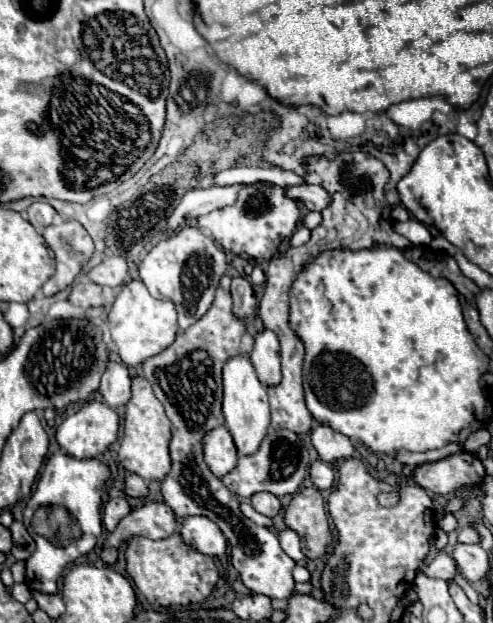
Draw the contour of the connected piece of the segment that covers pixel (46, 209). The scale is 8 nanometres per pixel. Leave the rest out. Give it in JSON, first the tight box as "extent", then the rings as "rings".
{"extent":[26,202,56,232],"rings":[[[34,202],[34,204],[26,210],[26,214],[28,214],[28,222],[30,222],[38,232],[40,232],[40,230],[44,230],[46,226],[52,224],[56,210],[54,210],[50,204]]]}

